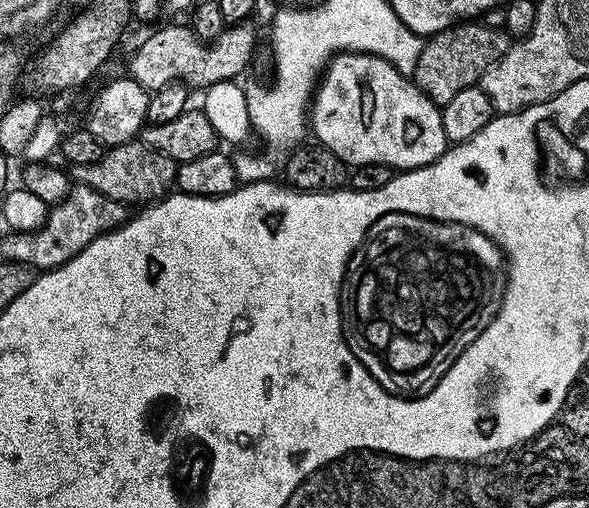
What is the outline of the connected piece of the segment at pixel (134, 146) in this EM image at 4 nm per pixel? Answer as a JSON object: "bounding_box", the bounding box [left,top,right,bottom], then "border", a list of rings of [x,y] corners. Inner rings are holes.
{"bounding_box":[70,139,177,206],"border":[[[135,139],[128,144],[114,145],[101,151],[98,162],[75,165],[70,176],[73,181],[101,192],[108,200],[117,200],[120,204],[133,206],[141,202],[155,202],[169,195],[175,185],[177,167],[177,161]]]}

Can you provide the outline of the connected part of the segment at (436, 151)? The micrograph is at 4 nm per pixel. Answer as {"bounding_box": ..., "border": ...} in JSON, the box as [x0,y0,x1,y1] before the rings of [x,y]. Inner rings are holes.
{"bounding_box":[310,52,448,170],"border":[[[342,52],[332,57],[315,87],[310,100],[310,132],[316,135],[319,147],[331,150],[343,164],[381,164],[393,170],[411,170],[433,164],[448,151],[440,114],[436,103],[390,61],[362,52]]]}

